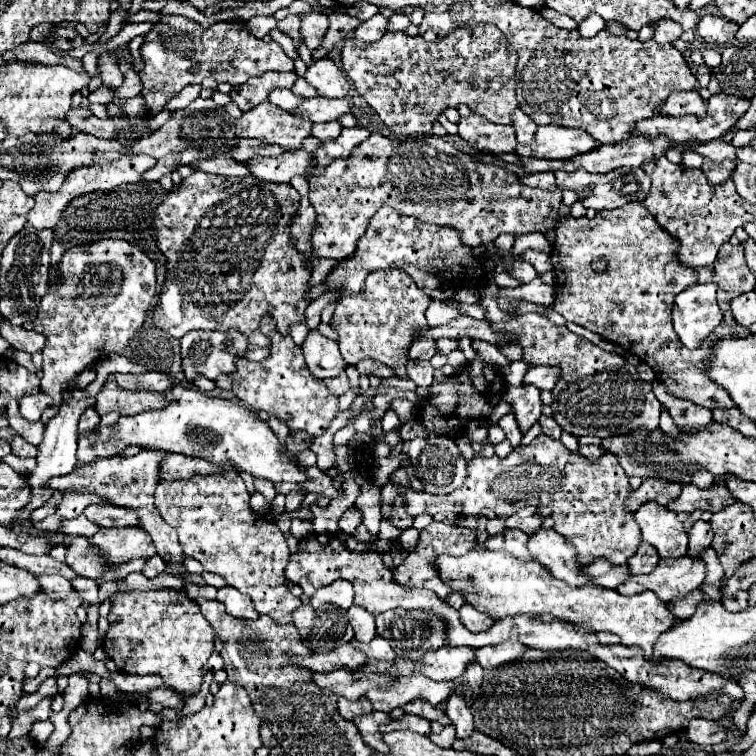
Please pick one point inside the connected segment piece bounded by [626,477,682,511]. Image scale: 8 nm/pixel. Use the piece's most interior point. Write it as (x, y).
(662, 491)

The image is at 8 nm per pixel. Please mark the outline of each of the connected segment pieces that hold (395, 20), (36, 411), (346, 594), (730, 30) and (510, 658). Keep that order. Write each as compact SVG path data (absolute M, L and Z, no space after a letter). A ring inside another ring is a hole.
M394 13L394 15L390 17L390 29L392 29L392 31L404 31L408 25L410 25L410 17L408 17L408 15Z
M38 391L38 393L34 393L34 395L26 395L26 397L20 401L20 415L26 417L26 419L34 417L34 421L38 421L40 415L42 415L42 411L44 411L48 405L52 405L52 399L50 399L46 393L42 393L42 391Z
M336 579L334 583L326 585L326 587L320 587L314 595L312 595L312 601L310 605L312 607L320 607L322 603L334 603L342 609L348 609L354 601L354 589L350 585L350 581L346 579Z
M704 15L698 23L698 35L706 41L706 43L732 43L734 35L738 31L738 23L728 21L724 17L714 17L714 15Z
M508 641L508 643L502 643L502 645L480 647L476 651L476 661L482 665L482 669L492 671L492 669L500 669L504 665L518 661L526 651L528 651L526 645L518 645L518 643Z

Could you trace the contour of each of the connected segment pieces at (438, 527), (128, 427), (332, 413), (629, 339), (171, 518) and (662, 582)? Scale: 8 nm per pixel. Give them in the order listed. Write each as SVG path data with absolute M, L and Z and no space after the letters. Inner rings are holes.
M432 521L426 529L420 531L420 541L418 547L414 549L414 553L410 553L394 571L394 579L398 579L398 583L402 585L410 585L410 587L424 587L434 591L438 597L446 597L452 589L448 585L448 581L444 581L434 565L434 559L440 555L466 555L468 551L476 549L476 533L474 529L468 527L458 527L458 525L450 525L444 521Z
M176 385L170 389L178 401L158 411L142 411L132 417L120 417L112 427L102 427L98 443L90 445L88 435L78 439L78 461L88 463L98 457L114 457L126 445L144 445L146 449L168 449L188 457L202 457L210 463L230 461L238 471L276 483L304 483L308 475L298 467L298 461L288 455L286 445L278 441L274 431L254 411L220 397L208 397L200 391Z
M280 333L272 337L270 355L264 361L256 363L248 359L238 359L236 373L218 377L216 385L230 389L250 409L276 415L290 427L290 431L304 429L314 437L320 437L338 413L338 399L326 389L322 381L310 375L302 357L302 349L294 345L292 337L284 337Z
M626 203L612 211L600 211L594 219L558 217L554 235L556 241L550 253L556 275L554 311L566 317L566 321L574 321L640 357L640 361L654 369L658 381L670 395L688 399L710 411L736 407L726 389L714 383L708 375L708 363L712 343L724 337L736 339L752 335L748 327L734 319L730 309L734 297L754 289L754 273L750 273L746 259L742 257L742 243L724 243L714 265L688 269L674 261L674 241L658 229L658 223L642 203ZM594 259L608 261L604 273L598 273L592 267ZM698 283L718 285L718 305L724 313L724 321L718 329L718 337L706 341L698 349L686 349L672 329L670 309L678 293Z
M230 471L214 477L190 477L190 479L176 479L176 481L160 481L154 493L154 505L158 505L160 515L168 525L178 531L178 541L184 549L186 557L192 557L202 563L204 571L216 573L226 579L228 585L236 587L240 593L246 593L258 613L266 613L278 625L292 623L292 611L302 605L298 597L288 591L288 580L284 576L285 568L289 562L291 552L288 551L286 539L278 525L266 521L262 515L250 511L248 505L250 495L246 493L246 485L240 473Z
M678 557L662 559L660 565L648 575L632 575L630 581L618 585L618 593L636 595L642 591L654 591L660 601L676 601L686 597L686 593L698 589L704 583L706 565L698 557Z

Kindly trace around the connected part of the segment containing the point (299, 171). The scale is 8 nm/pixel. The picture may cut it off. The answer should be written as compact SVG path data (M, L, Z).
M304 149L294 153L282 153L278 157L252 157L248 161L252 175L260 181L270 183L290 183L292 177L308 177L308 173L316 167L312 155Z

